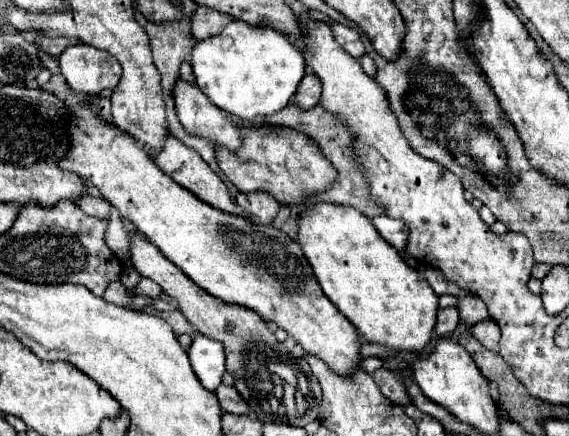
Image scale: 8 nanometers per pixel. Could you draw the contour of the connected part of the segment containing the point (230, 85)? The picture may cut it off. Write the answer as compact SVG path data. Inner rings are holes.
M240 20L228 22L216 36L196 42L190 54L196 86L224 112L254 122L282 110L306 74L300 50L272 28L252 28Z

